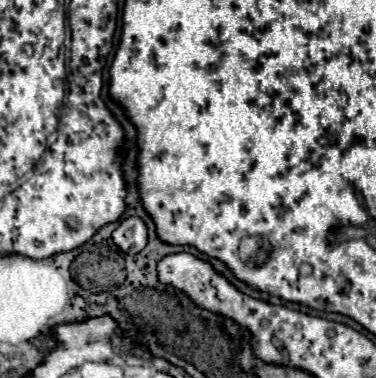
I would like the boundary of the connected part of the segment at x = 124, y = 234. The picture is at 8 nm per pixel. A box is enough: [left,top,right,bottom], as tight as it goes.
[112,217,148,255]

